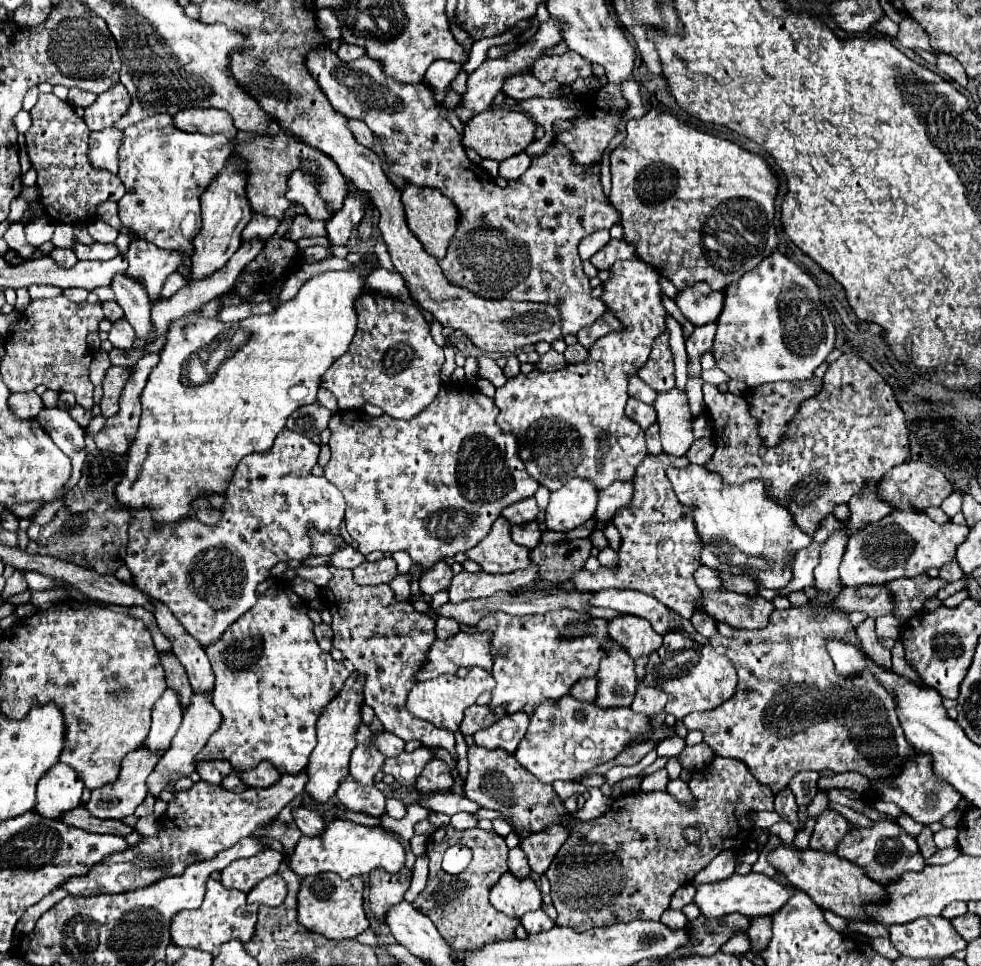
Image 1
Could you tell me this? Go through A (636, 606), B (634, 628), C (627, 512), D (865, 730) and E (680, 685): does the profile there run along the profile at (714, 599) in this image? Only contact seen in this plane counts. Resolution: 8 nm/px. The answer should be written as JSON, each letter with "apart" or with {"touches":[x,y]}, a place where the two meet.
{"A":"apart","B":"apart","C":{"touches":[701,601]},"D":{"touches":[757,628]},"E":"apart"}

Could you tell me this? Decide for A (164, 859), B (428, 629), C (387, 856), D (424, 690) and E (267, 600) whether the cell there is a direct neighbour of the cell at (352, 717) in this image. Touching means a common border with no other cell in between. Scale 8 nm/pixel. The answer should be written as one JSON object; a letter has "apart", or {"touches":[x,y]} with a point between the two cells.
{"A":{"touches":[306,781]},"B":{"touches":[363,684]},"C":"apart","D":"apart","E":{"touches":[317,720]}}

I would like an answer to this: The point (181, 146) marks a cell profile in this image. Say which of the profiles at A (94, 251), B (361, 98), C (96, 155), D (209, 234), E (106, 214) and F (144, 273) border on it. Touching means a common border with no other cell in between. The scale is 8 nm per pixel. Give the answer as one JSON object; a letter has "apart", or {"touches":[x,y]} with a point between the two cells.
{"A":"apart","B":"apart","C":{"touches":[117,152]},"D":{"touches":[214,177]},"E":{"touches":[118,214]},"F":{"touches":[165,248]}}

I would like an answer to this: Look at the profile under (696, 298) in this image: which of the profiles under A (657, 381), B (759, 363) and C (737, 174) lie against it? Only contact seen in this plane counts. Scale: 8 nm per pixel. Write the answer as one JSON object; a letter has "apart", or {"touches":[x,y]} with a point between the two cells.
{"A":"apart","B":{"touches":[723,305]},"C":{"touches":[699,282]}}

